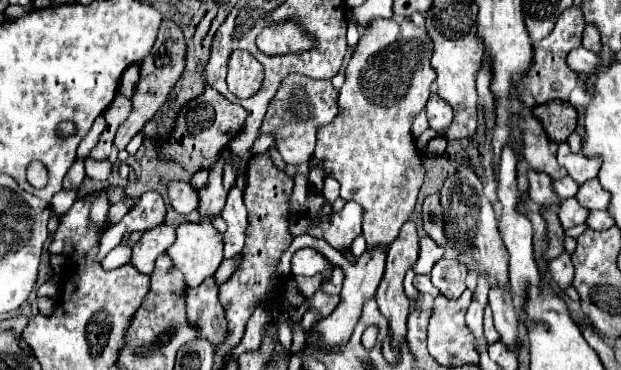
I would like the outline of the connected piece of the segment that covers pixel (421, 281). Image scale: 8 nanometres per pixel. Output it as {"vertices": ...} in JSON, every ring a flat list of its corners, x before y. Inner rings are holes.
{"vertices":[[415,276,415,280,413,280,413,284,415,284,415,288,421,292,421,294,431,294,431,296,439,296,439,290,431,284,431,280,429,280,429,276]]}

